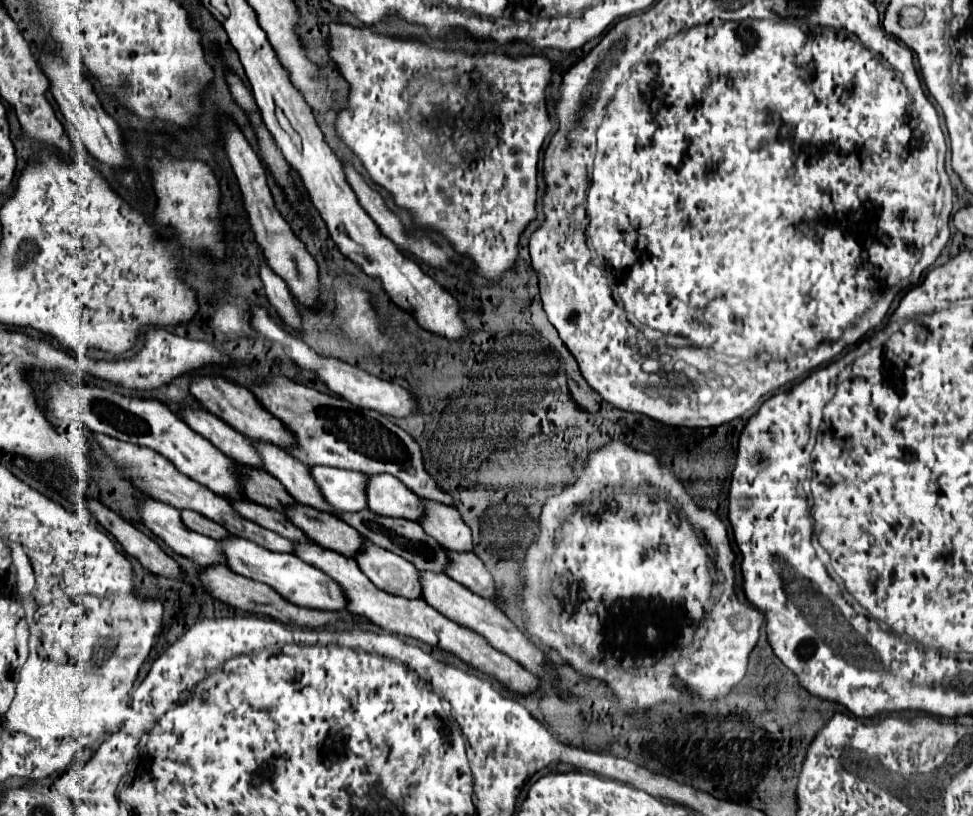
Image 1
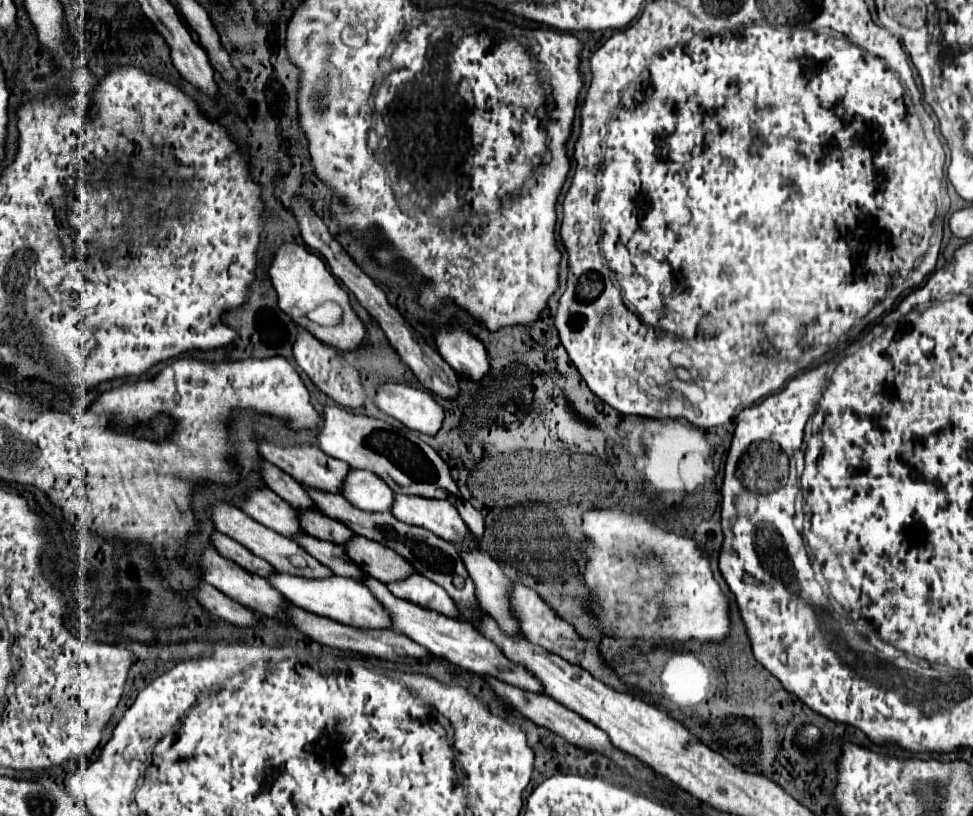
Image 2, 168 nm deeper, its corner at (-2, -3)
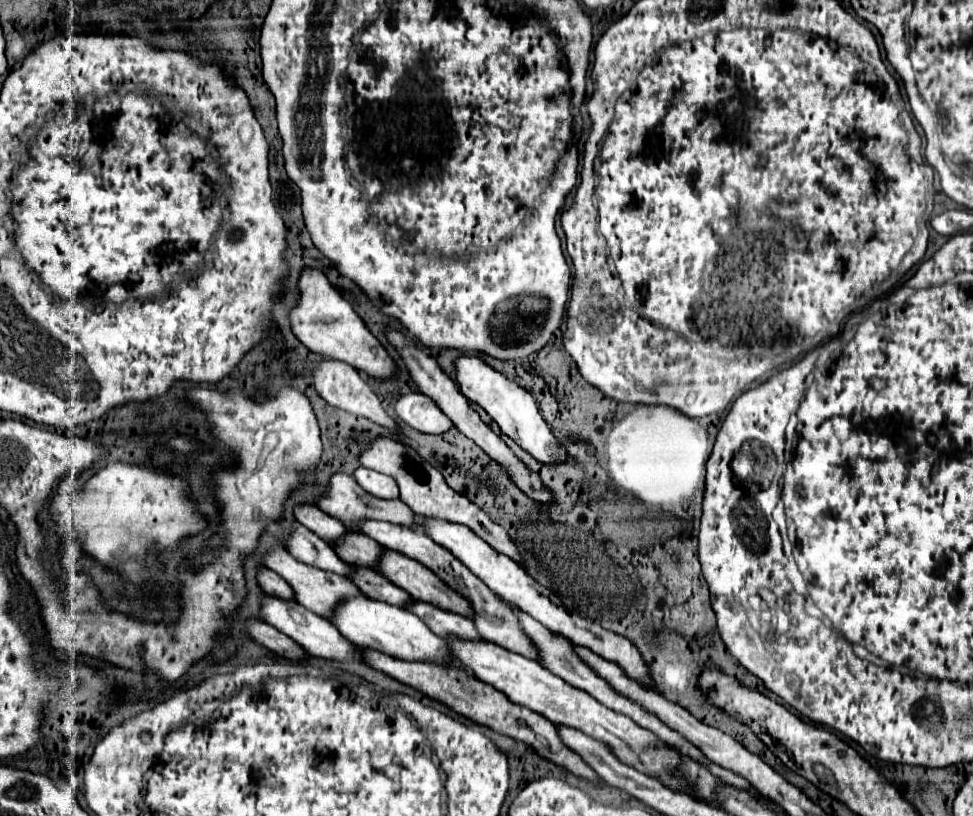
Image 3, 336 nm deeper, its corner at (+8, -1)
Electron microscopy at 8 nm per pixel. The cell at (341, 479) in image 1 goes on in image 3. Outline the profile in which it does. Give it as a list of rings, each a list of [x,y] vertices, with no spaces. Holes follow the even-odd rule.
[[[358,467],[354,471],[354,479],[372,497],[378,497],[378,499],[398,499],[398,487],[394,485],[392,477],[386,477],[382,473],[378,473],[378,471],[370,471],[366,467]]]

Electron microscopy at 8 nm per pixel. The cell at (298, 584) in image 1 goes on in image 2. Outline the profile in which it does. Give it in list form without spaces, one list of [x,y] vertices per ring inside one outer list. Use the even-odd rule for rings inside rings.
[[[276,573],[268,577],[268,581],[294,605],[300,609],[306,609],[310,613],[316,613],[320,617],[328,617],[338,623],[346,623],[350,627],[372,627],[372,629],[392,629],[392,615],[388,615],[386,607],[364,587],[362,583],[346,577],[326,577],[326,579],[304,579],[304,577],[294,577],[286,573]]]

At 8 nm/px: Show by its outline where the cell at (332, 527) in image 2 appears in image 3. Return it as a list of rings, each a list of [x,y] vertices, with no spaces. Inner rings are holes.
[[[350,529],[330,545],[342,561],[352,563],[352,565],[372,567],[382,553],[382,547],[376,541],[370,541],[370,537],[366,535],[352,533]]]

